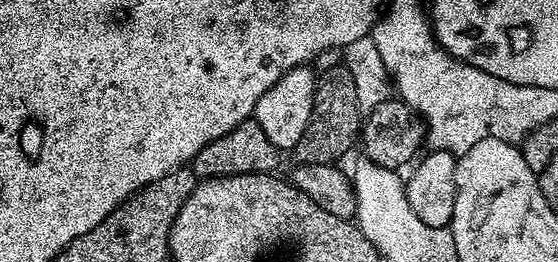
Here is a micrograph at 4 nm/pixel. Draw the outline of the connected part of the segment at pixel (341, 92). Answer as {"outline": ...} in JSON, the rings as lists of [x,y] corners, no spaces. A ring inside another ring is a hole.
{"outline":[[[338,64],[320,73],[310,119],[315,124],[311,126],[301,144],[301,154],[307,154],[307,160],[313,164],[336,163],[337,159],[352,151],[349,140],[360,139],[363,112],[358,106],[354,76],[344,64]]]}

